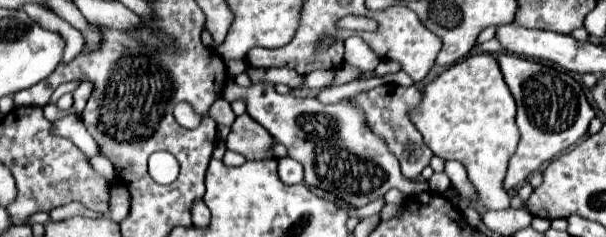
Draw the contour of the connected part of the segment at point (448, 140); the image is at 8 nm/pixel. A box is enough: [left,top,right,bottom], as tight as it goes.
[409,53,519,215]

